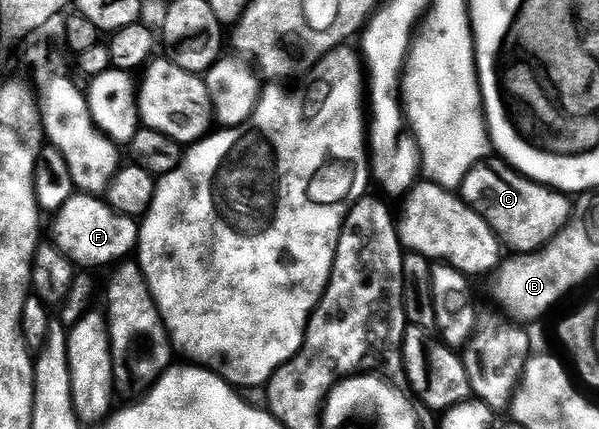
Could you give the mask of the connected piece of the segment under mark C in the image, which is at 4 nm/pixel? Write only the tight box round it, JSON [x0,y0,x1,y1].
[460,164,571,254]

